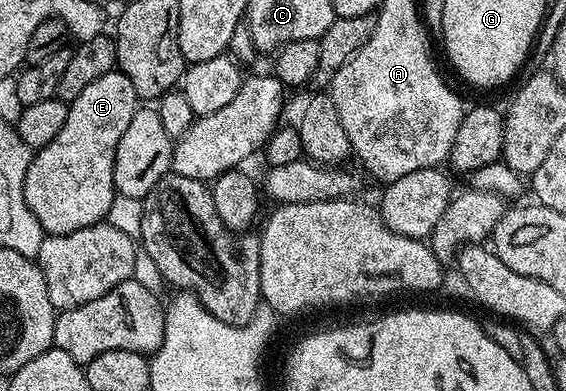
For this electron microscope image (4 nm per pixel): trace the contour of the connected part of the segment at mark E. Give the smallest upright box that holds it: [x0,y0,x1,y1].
[25,71,136,234]

